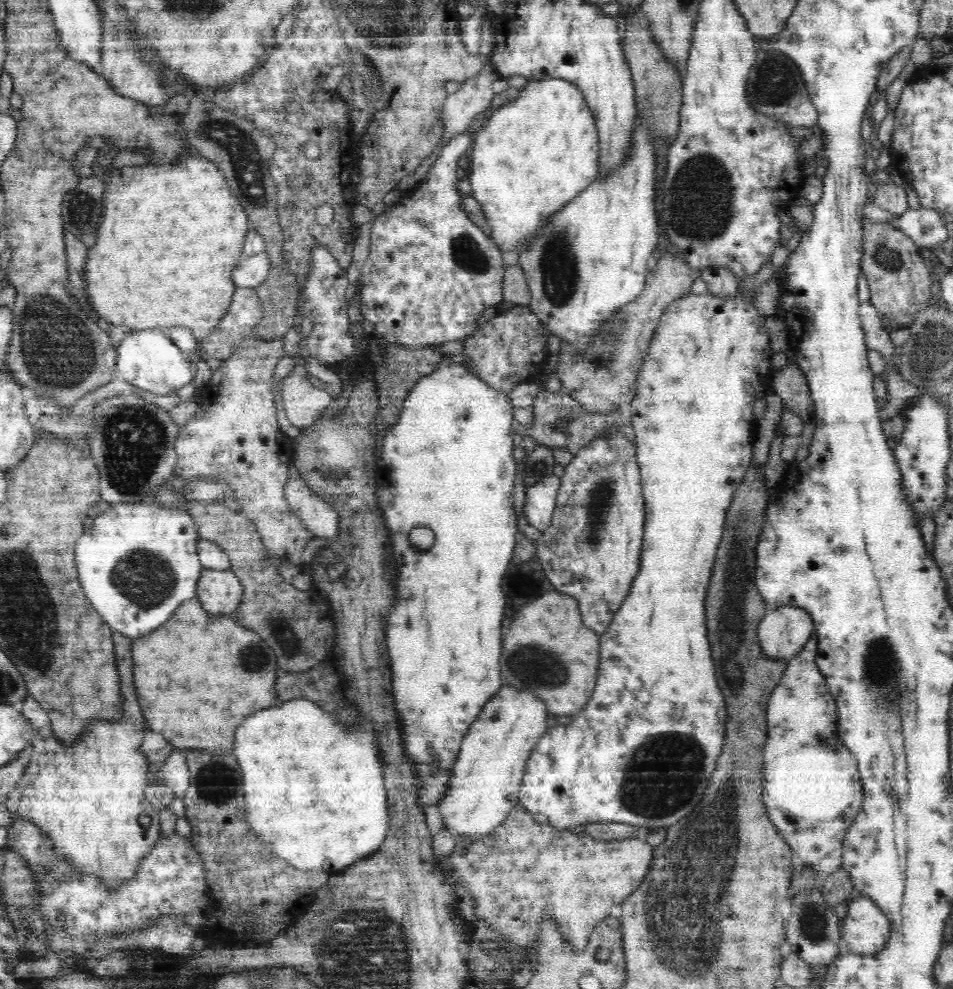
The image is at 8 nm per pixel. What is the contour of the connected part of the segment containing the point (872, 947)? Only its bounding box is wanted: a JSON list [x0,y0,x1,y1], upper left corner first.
[842,897,890,955]

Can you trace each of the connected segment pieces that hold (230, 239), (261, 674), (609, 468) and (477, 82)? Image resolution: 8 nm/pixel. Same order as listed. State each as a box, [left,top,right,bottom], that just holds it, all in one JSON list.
[[86,158,249,342],[131,596,279,754],[537,431,646,636],[436,62,500,152]]

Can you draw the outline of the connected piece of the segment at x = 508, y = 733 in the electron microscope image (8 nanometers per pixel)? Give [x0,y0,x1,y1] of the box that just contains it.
[435,686,548,840]

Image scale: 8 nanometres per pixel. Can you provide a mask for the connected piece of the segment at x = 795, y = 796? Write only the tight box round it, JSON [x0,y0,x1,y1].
[763,633,863,875]

